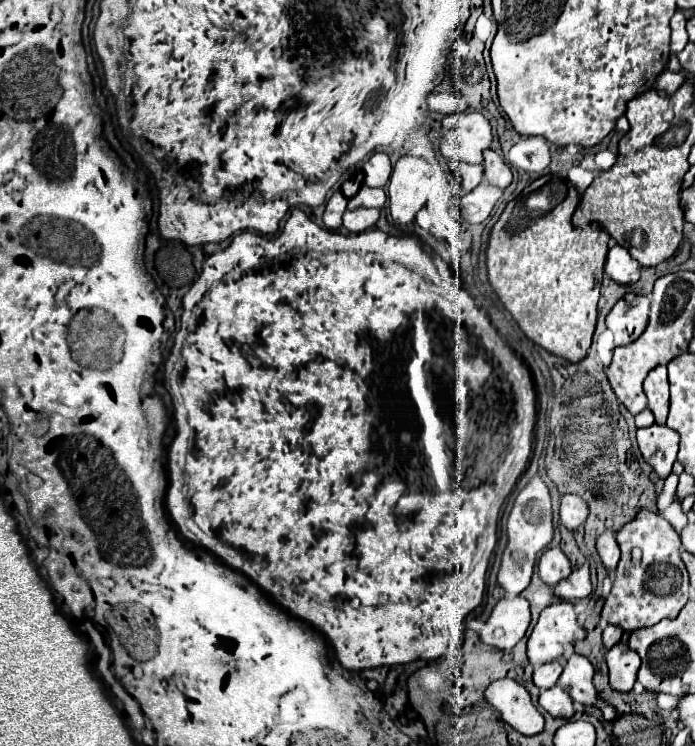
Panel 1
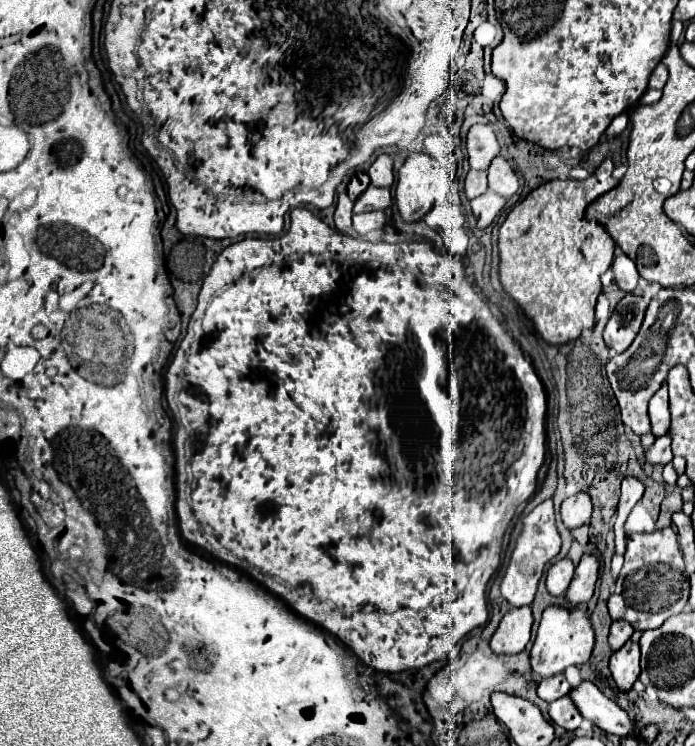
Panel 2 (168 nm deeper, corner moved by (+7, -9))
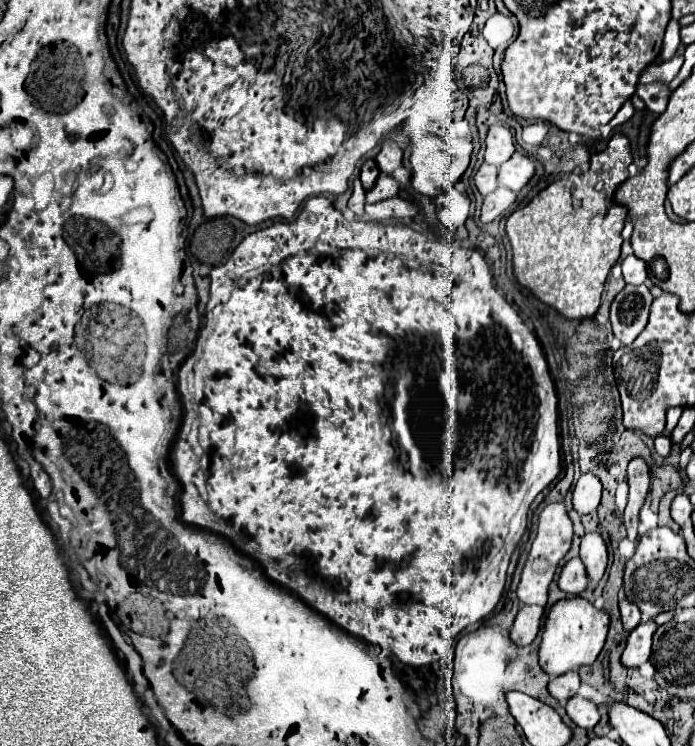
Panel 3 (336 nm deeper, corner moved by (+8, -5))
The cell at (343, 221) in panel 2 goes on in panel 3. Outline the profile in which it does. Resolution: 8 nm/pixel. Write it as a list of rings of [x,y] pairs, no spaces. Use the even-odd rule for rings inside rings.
[[[359,179],[353,181],[353,193],[351,193],[349,201],[347,201],[347,207],[349,207],[357,217],[363,217],[363,215],[365,215],[365,211],[363,211],[363,207],[365,207],[365,191],[363,191]]]

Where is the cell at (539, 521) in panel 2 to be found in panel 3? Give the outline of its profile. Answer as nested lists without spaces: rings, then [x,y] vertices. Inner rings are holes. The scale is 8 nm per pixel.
[[[549,503],[539,515],[539,531],[537,531],[537,537],[531,545],[529,557],[525,561],[521,581],[517,585],[517,597],[523,605],[541,605],[543,607],[547,603],[549,583],[555,575],[555,569],[557,569],[559,561],[569,551],[571,539],[573,539],[573,525],[571,525],[571,519],[567,517],[565,505],[563,503]]]

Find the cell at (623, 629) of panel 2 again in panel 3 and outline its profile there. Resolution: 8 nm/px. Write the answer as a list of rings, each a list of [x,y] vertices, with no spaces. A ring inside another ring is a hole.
[[[623,599],[623,601],[619,603],[619,611],[621,611],[623,629],[625,629],[627,633],[633,631],[633,629],[639,625],[639,621],[641,621],[641,613],[637,611],[637,607],[633,607],[633,603],[629,603],[627,599]]]

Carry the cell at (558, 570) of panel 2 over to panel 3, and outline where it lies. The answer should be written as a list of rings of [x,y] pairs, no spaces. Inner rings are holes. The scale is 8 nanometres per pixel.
[[[573,557],[571,561],[567,561],[561,569],[559,575],[559,589],[571,595],[581,593],[587,587],[587,579],[585,579],[585,565],[581,563],[579,557]]]

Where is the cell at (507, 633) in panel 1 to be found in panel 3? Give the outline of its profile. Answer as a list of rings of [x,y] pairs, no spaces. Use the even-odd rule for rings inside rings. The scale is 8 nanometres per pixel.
[[[527,605],[519,609],[509,629],[509,639],[515,645],[529,645],[541,627],[541,617],[543,617],[543,607],[539,605]]]

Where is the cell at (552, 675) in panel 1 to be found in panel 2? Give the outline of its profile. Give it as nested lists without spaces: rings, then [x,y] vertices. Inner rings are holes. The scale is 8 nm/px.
[[[560,673],[560,675],[554,675],[554,677],[548,677],[548,679],[542,679],[542,683],[538,685],[538,697],[544,699],[544,701],[556,701],[560,697],[566,697],[568,691],[572,689],[572,685],[566,681],[566,677]]]

